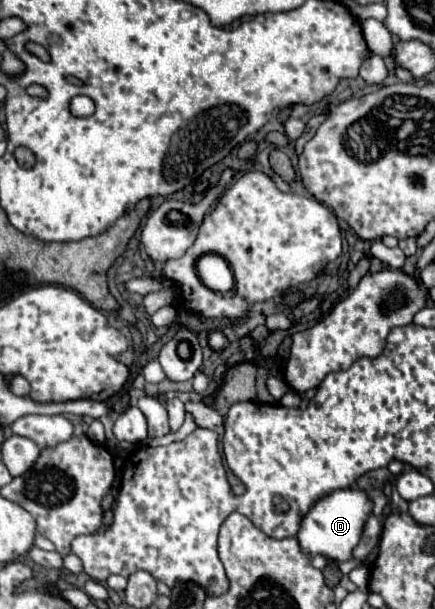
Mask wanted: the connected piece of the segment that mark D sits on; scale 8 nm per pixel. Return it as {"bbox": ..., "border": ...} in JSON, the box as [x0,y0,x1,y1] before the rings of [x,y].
{"bbox":[297,488,373,562],"border":[[[343,488],[333,490],[331,494],[325,494],[321,500],[317,500],[311,510],[301,518],[297,540],[309,558],[323,556],[331,562],[347,562],[353,558],[353,548],[359,544],[365,522],[369,518],[369,512],[373,512],[373,500],[369,494],[361,488]]]}

